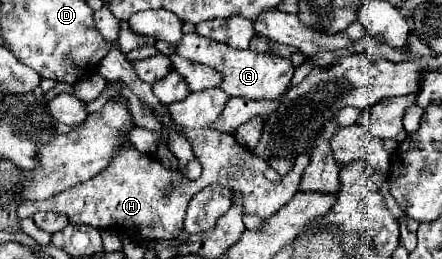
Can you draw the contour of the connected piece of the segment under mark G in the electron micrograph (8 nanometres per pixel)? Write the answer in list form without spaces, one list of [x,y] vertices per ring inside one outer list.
[[[185,34],[183,40],[177,44],[177,54],[191,60],[201,62],[215,68],[221,74],[221,90],[225,90],[233,98],[263,98],[263,100],[277,100],[289,90],[291,76],[295,72],[289,58],[283,56],[269,56],[269,54],[255,54],[251,50],[235,50],[221,42],[213,42],[199,34]]]

